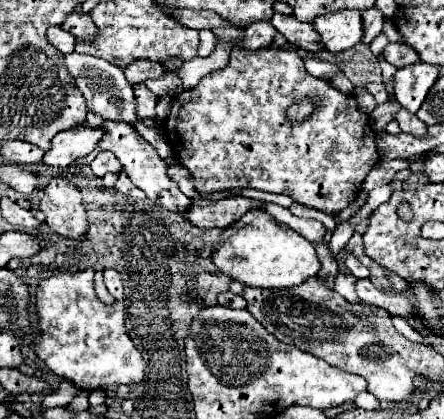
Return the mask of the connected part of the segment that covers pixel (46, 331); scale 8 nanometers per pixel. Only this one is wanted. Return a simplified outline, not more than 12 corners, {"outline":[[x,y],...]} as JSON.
{"outline":[[93,268],[35,296],[51,372],[83,390],[141,384],[123,302],[99,302]]}

